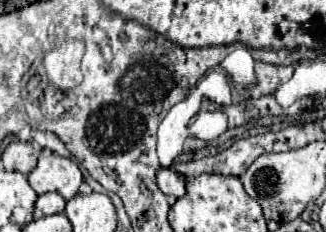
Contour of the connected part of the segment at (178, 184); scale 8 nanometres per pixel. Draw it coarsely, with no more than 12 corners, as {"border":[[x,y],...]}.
{"border":[[173,168],[157,170],[157,186],[163,194],[181,198],[185,178]]}

